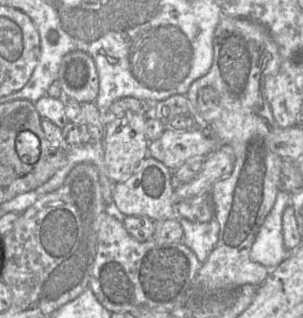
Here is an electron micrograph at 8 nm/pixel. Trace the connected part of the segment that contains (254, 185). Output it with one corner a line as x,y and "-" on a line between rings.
222,17
213,35
213,61
211,68
209,69
206,75
194,81
190,85
189,90
186,94
186,97
189,102
190,116
193,117
196,127
203,130
204,132
208,132
211,136
215,138
215,140
218,142
219,145
231,146
235,154
235,163
232,172
228,176
216,181
211,189
211,197
213,200
214,211
215,211
214,218
219,223
219,228
220,228
219,236
213,251
210,253
207,260
202,263
200,270
192,283
192,293
193,291
206,291
211,293
228,292
246,284
261,286
269,274
270,270
262,266
261,264
251,260
250,250
256,239
257,233
261,225
263,224
267,215
272,210
276,197
278,193
281,191
280,174
284,159
281,158
273,150
273,135
279,132
279,129
282,128
280,128
275,122
271,108
263,95
263,85
265,79
268,76
275,75
278,72
280,67
280,62
281,60
280,60
278,46
270,36
269,31
266,27
244,18

